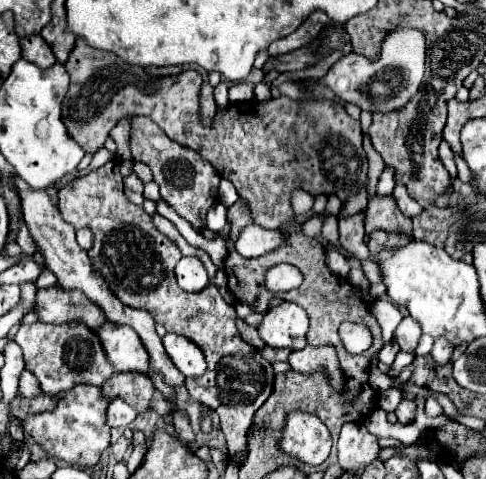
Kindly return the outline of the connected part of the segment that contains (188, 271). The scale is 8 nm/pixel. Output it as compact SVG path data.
M182 257L178 261L176 279L184 291L202 291L208 285L208 273L196 257Z

